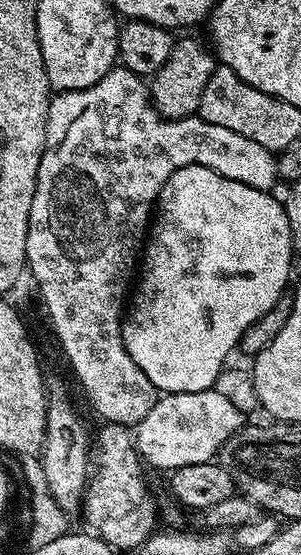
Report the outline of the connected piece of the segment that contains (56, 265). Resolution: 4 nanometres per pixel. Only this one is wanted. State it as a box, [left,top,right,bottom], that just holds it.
[26,67,279,427]

